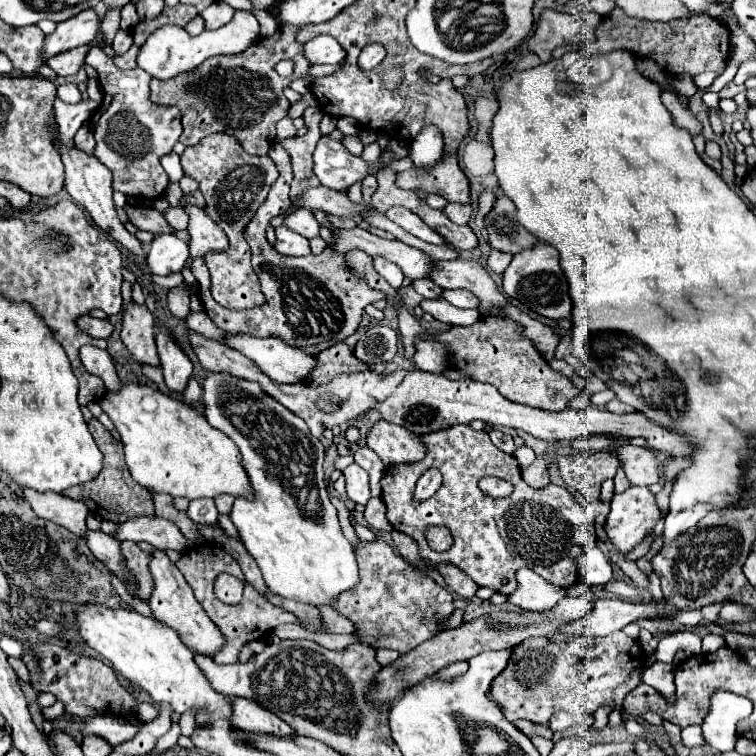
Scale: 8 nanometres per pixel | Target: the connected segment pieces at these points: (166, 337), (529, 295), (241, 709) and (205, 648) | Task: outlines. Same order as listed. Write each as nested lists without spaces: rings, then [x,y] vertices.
[[[162,328],[156,332],[156,344],[158,344],[158,356],[162,362],[164,380],[170,390],[184,392],[188,378],[192,376],[192,362],[182,352],[182,348],[176,344],[174,336]]]
[[[536,244],[532,248],[526,248],[526,250],[514,254],[512,262],[508,264],[508,268],[502,276],[504,276],[504,292],[510,298],[518,298],[532,312],[552,318],[552,320],[570,316],[572,300],[568,296],[568,282],[558,264],[558,250],[554,246]]]
[[[234,698],[232,706],[234,706],[234,724],[238,728],[242,728],[244,732],[278,736],[278,738],[298,736],[298,732],[294,728],[290,728],[284,720],[280,720],[270,710],[258,706],[256,702],[250,702],[246,698],[244,700],[242,698]]]
[[[152,552],[152,562],[150,562],[150,570],[154,574],[156,586],[154,586],[154,594],[150,598],[150,608],[152,608],[152,616],[172,628],[176,628],[180,632],[182,642],[186,642],[186,646],[190,646],[194,652],[204,654],[204,656],[214,656],[218,650],[222,650],[224,646],[224,634],[220,632],[220,628],[208,618],[208,614],[204,612],[204,608],[196,602],[192,588],[188,586],[188,582],[184,580],[182,572],[168,560],[168,556],[164,552]]]

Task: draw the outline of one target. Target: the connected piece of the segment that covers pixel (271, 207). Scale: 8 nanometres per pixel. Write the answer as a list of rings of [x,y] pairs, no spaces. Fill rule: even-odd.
[[[278,142],[272,144],[268,156],[276,164],[280,176],[272,184],[264,204],[254,214],[252,222],[246,228],[246,240],[252,248],[252,266],[260,278],[262,292],[266,294],[266,304],[254,310],[234,312],[220,306],[212,300],[210,284],[208,284],[208,268],[204,258],[196,258],[192,262],[192,272],[198,280],[198,296],[206,308],[206,314],[214,320],[216,326],[230,334],[248,334],[256,338],[280,336],[290,346],[314,346],[328,340],[346,340],[358,330],[362,312],[368,304],[386,298],[384,292],[370,288],[348,264],[342,254],[336,254],[330,246],[324,248],[322,254],[308,254],[308,256],[282,256],[278,254],[266,240],[266,228],[274,216],[288,212],[290,204],[290,182],[292,182],[292,168],[290,168],[290,154]]]

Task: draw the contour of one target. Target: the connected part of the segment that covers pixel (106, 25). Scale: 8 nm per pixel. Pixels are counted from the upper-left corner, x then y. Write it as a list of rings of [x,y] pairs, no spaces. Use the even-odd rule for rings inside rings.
[[[114,8],[114,10],[108,10],[106,18],[102,20],[102,32],[106,36],[108,46],[112,44],[118,30],[120,30],[120,8]]]

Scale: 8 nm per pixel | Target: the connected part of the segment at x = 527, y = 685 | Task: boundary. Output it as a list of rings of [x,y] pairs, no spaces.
[[[624,632],[602,638],[582,636],[562,644],[550,644],[546,638],[532,638],[514,652],[508,668],[494,678],[490,696],[500,704],[502,714],[510,722],[524,718],[534,724],[548,724],[556,710],[596,712],[602,704],[614,704],[612,690],[644,662],[644,650]]]

